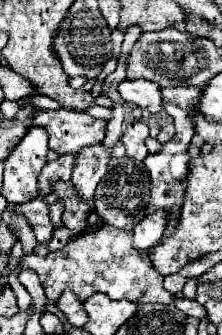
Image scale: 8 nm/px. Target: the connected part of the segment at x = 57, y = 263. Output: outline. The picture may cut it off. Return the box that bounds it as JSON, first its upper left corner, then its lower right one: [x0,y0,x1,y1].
[22,226,206,318]

